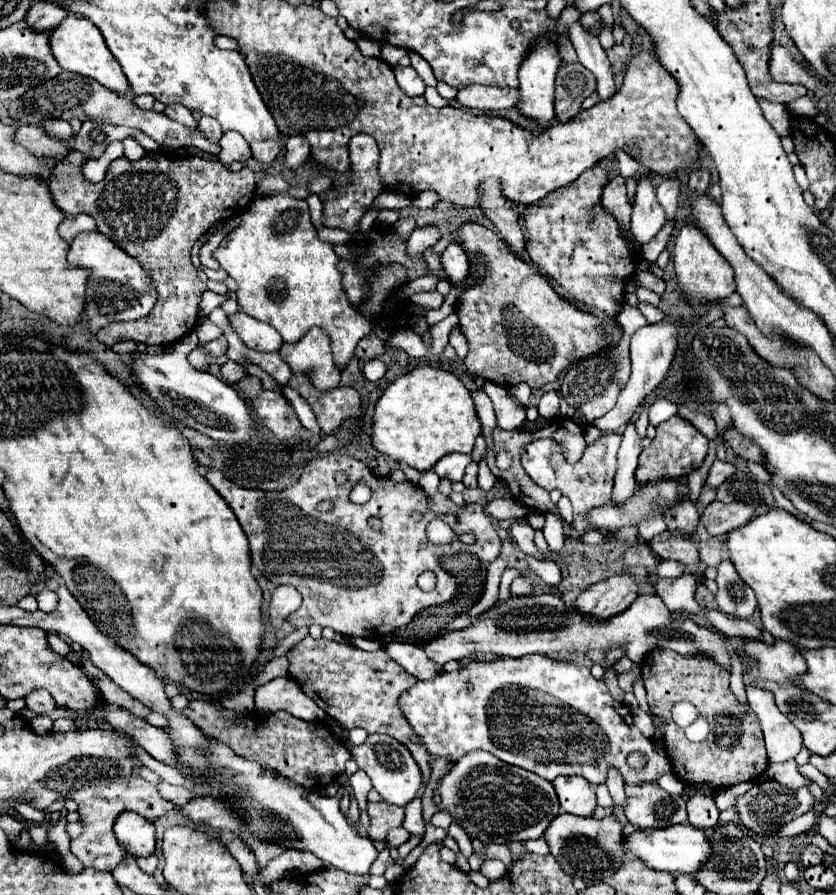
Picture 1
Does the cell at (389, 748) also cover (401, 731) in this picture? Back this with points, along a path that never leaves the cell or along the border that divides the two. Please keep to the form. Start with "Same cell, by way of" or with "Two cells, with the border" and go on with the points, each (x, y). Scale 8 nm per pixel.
Two cells, with the border (368, 734), (390, 735), (407, 747), (415, 758), (417, 765), (421, 768), (425, 784)

